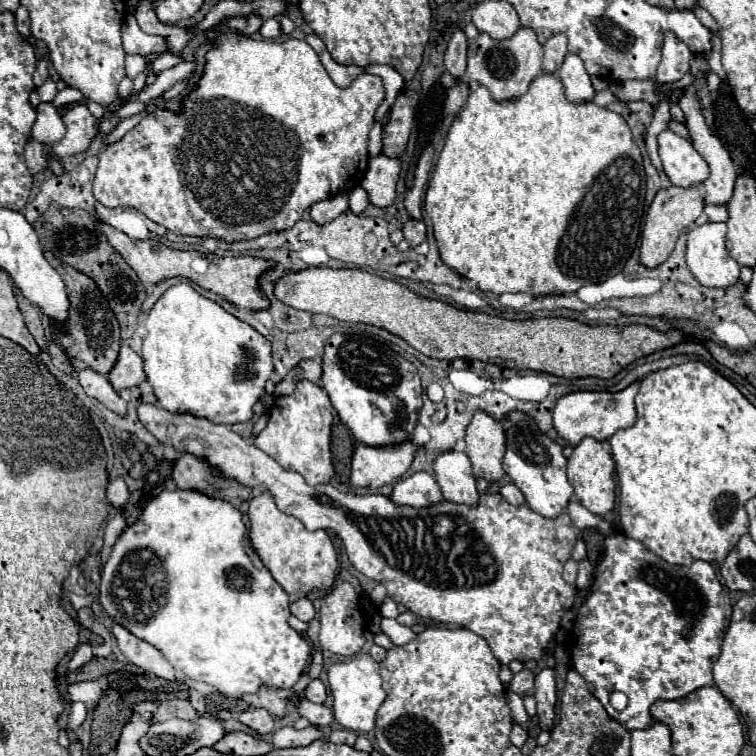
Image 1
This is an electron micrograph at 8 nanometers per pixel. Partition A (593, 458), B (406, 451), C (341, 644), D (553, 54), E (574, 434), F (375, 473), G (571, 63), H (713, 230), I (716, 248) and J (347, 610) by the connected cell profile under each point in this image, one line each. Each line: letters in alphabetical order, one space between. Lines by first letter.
A
B F
C J
D
E
G
H I

